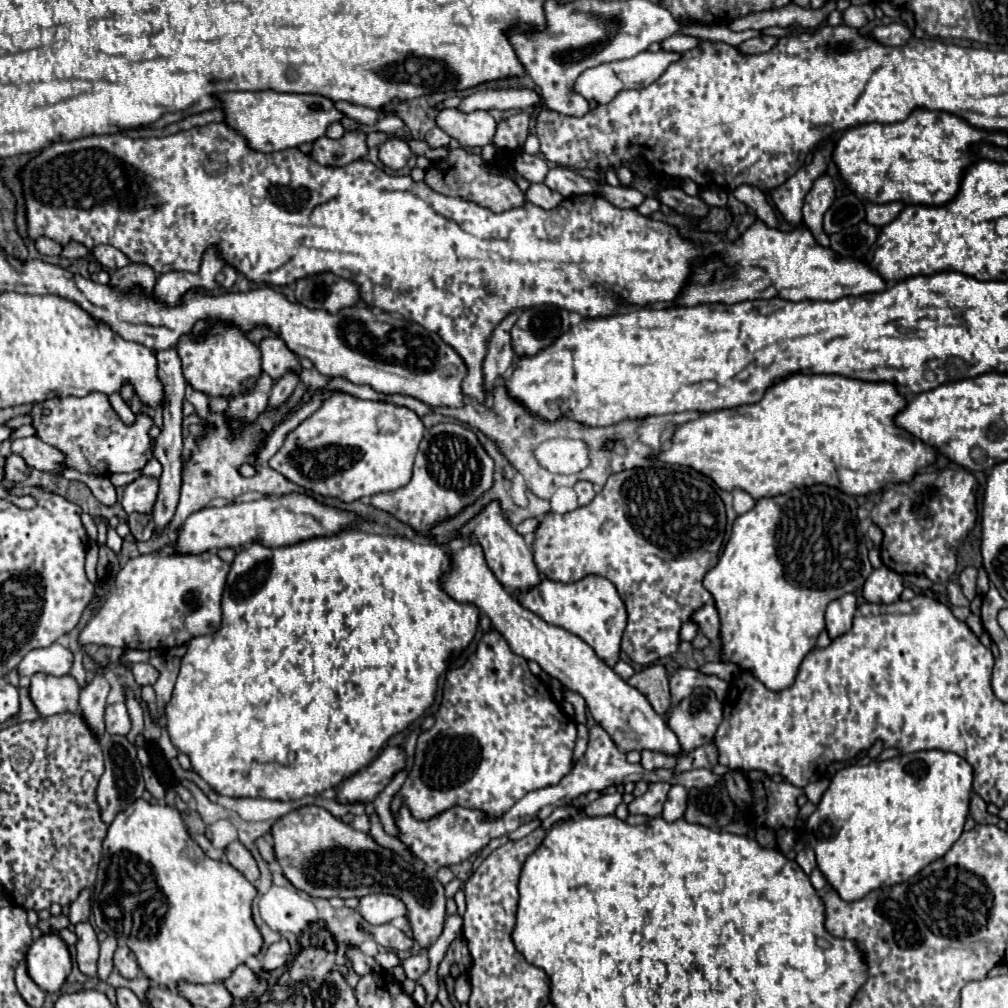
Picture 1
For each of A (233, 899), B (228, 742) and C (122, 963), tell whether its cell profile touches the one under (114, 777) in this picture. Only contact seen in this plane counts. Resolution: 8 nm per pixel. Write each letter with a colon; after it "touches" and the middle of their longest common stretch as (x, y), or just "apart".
A: touches (124, 809)
B: apart
C: apart

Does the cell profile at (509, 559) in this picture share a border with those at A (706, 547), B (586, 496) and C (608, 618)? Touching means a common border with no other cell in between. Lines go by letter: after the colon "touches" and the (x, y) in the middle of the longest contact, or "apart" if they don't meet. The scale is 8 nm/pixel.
A: touches (535, 563)
B: apart
C: touches (529, 588)

